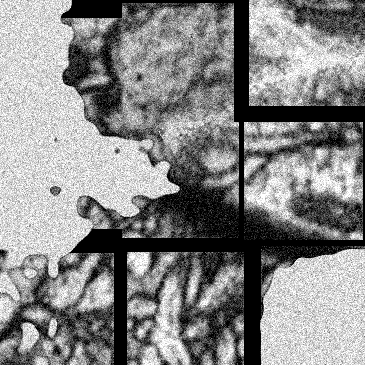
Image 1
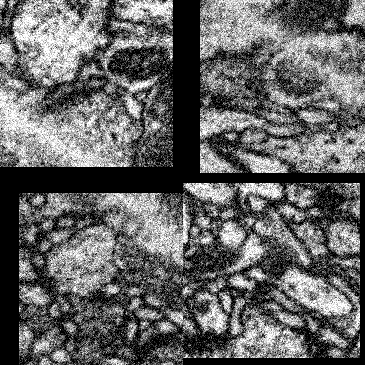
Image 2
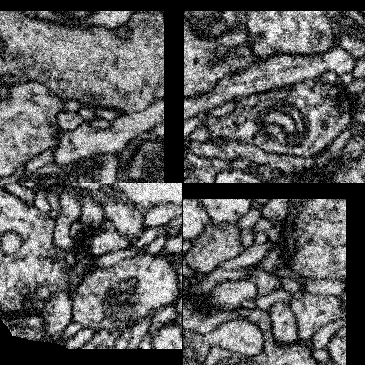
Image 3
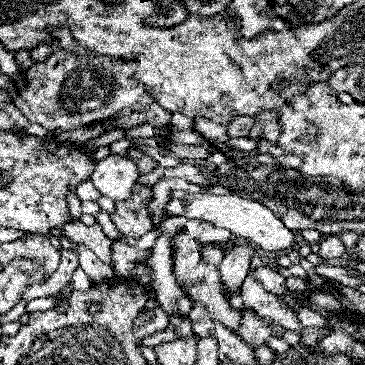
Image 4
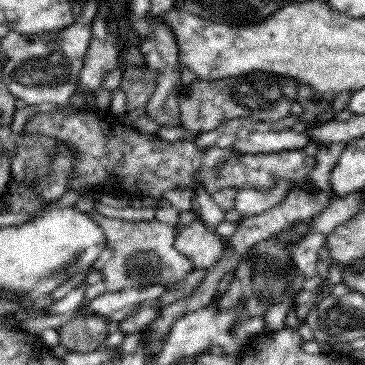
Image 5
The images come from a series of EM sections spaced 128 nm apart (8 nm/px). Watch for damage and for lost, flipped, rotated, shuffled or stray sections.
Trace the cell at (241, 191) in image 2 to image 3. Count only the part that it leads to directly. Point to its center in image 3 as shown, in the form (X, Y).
(227, 203)

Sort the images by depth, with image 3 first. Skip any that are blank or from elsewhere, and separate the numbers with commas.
3, 4, 1, 5, 2

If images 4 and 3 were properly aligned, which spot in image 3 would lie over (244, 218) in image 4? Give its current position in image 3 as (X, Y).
(134, 193)

